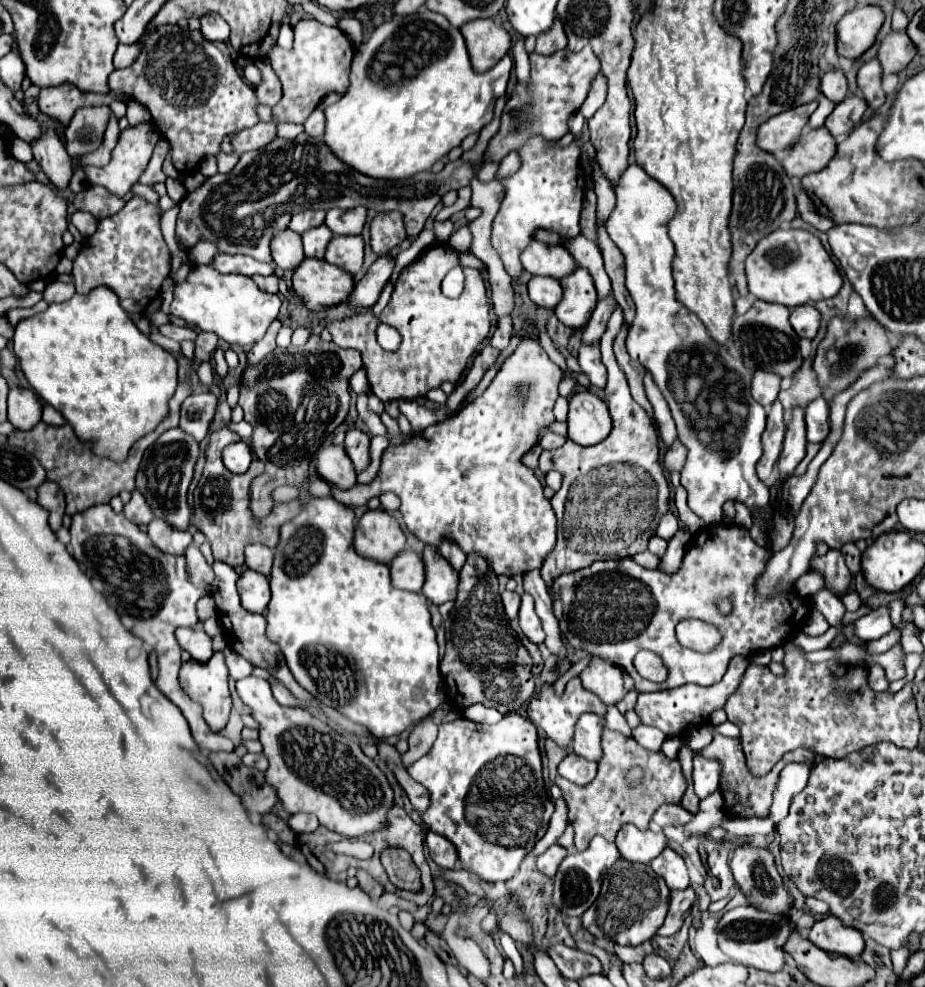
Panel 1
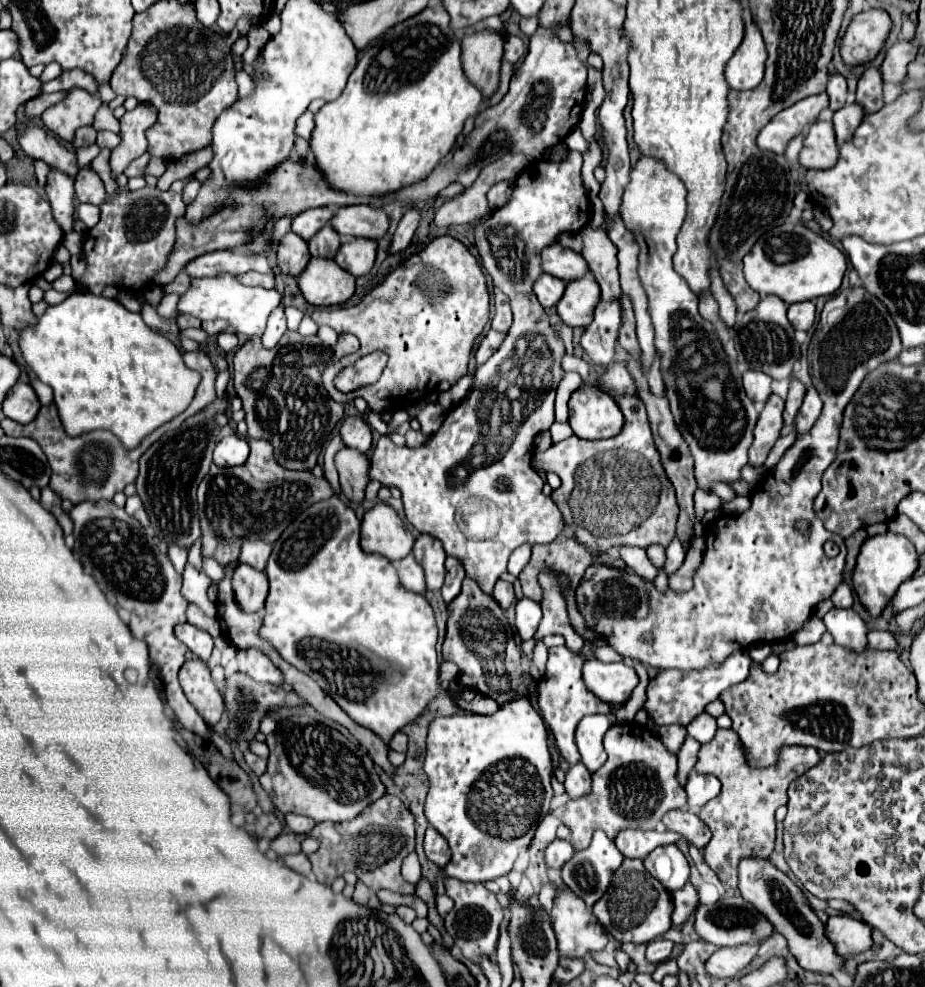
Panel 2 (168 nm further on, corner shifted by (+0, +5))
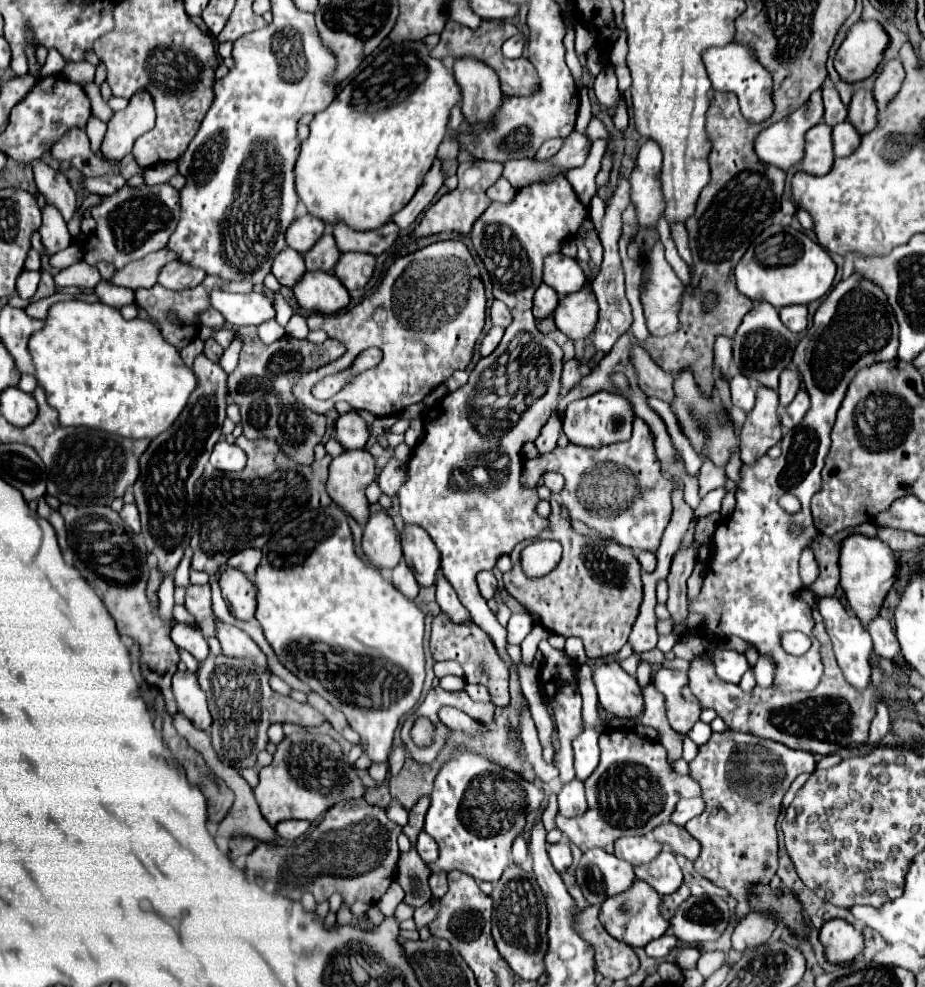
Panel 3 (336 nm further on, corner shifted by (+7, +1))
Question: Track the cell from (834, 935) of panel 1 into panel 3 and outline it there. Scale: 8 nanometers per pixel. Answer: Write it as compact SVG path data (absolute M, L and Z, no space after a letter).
M828 920L820 928L820 942L830 964L844 964L864 948L864 936L846 920Z

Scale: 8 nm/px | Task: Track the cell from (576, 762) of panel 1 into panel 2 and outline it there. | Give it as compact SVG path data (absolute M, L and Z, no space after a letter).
M577 762L577 764L569 766L569 770L565 772L565 790L567 790L569 798L589 794L589 790L591 790L591 772L587 770L587 766L583 762Z

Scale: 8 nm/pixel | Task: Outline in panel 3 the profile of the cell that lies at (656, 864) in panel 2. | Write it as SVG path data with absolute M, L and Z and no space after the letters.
M670 850L660 852L654 862L636 866L636 878L650 884L660 896L676 892L682 884L682 870L676 862L676 856Z

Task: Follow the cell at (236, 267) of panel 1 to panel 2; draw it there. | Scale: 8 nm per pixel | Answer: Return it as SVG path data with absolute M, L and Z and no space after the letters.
M217 250L203 254L201 258L195 258L189 262L187 272L191 278L201 276L213 276L219 272L231 272L231 274L243 274L249 270L257 272L271 272L267 258L263 254L247 254L247 252L235 252L235 250Z

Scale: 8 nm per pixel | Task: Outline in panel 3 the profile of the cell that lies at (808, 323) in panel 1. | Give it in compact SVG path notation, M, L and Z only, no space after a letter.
M784 306L778 312L780 312L780 318L788 330L794 330L796 334L806 330L806 324L808 324L806 322L806 316L808 316L806 306Z

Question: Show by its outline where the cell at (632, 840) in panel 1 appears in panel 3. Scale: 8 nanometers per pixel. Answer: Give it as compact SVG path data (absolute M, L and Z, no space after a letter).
M624 836L614 842L614 856L630 862L632 866L652 862L660 850L662 846L650 836Z

